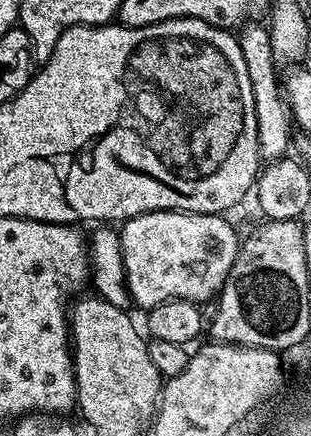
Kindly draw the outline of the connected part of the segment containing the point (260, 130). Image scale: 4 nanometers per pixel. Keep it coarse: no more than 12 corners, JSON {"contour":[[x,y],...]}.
{"contour":[[268,26],[239,42],[265,161],[286,158],[291,116]]}

